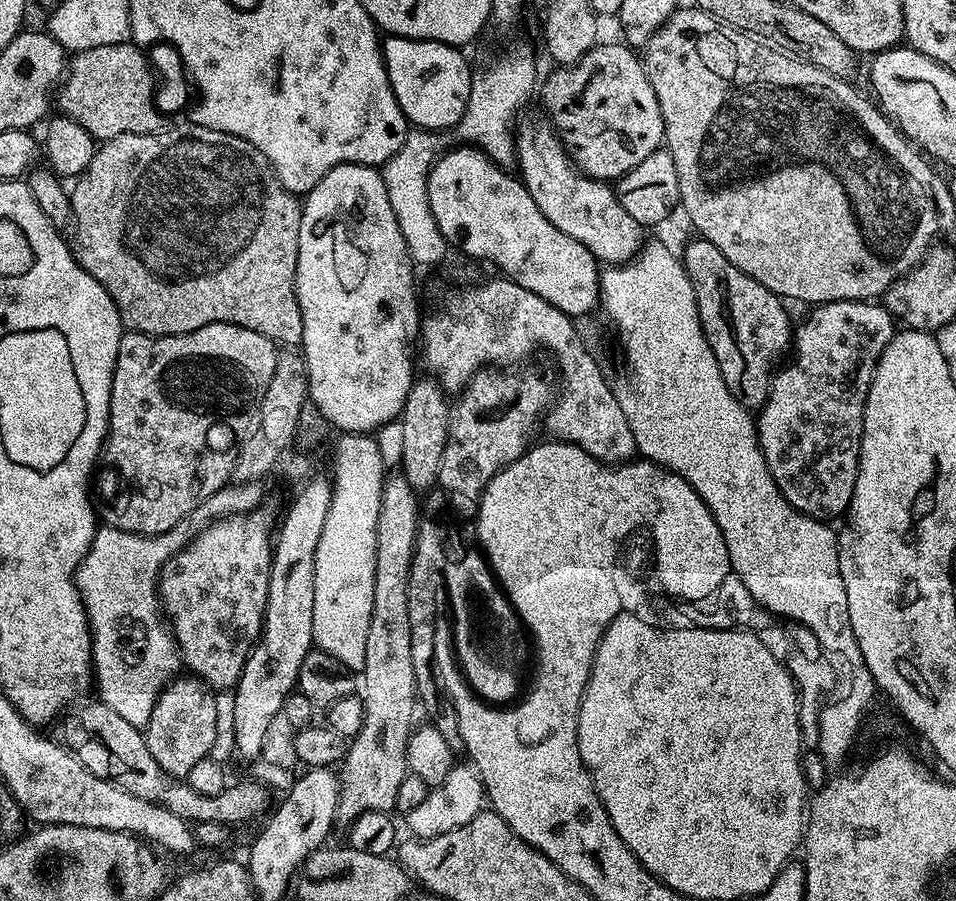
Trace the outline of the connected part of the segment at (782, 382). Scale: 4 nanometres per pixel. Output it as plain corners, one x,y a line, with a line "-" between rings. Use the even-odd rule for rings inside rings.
835,300
829,304
822,304
811,309
812,312
801,324
797,323
794,328
794,339
790,345
792,361
784,369
777,371
772,377
772,385
768,388
766,402
758,409
756,421
756,437
760,443
762,454
766,458
766,466
778,486
778,490
799,512
805,512
815,520
832,522
835,516
843,517
848,511
848,505
852,503
854,486
858,478
858,466
860,465
860,439
864,429
864,407
868,391
872,385
872,379
876,373
876,364
880,361
882,350
891,342
892,337
898,331
897,321
891,312
880,302
869,302
867,300

